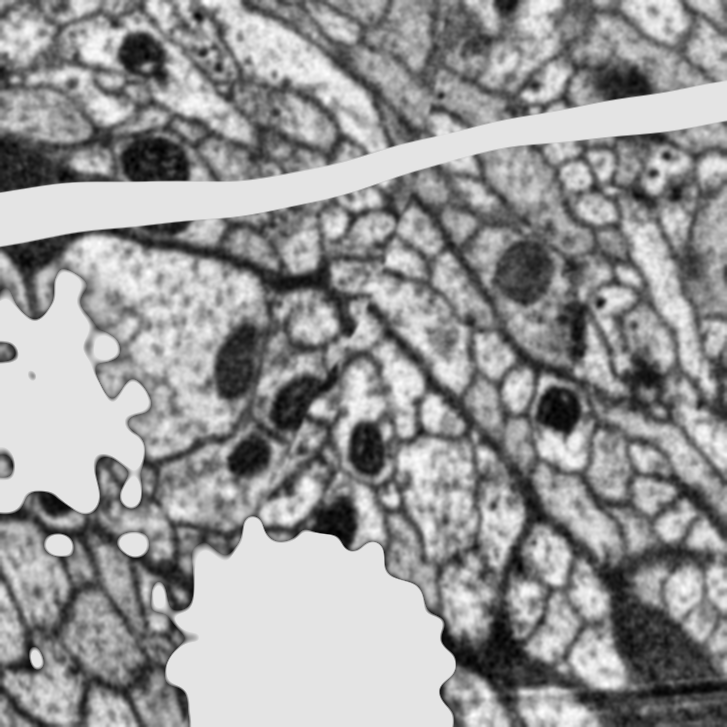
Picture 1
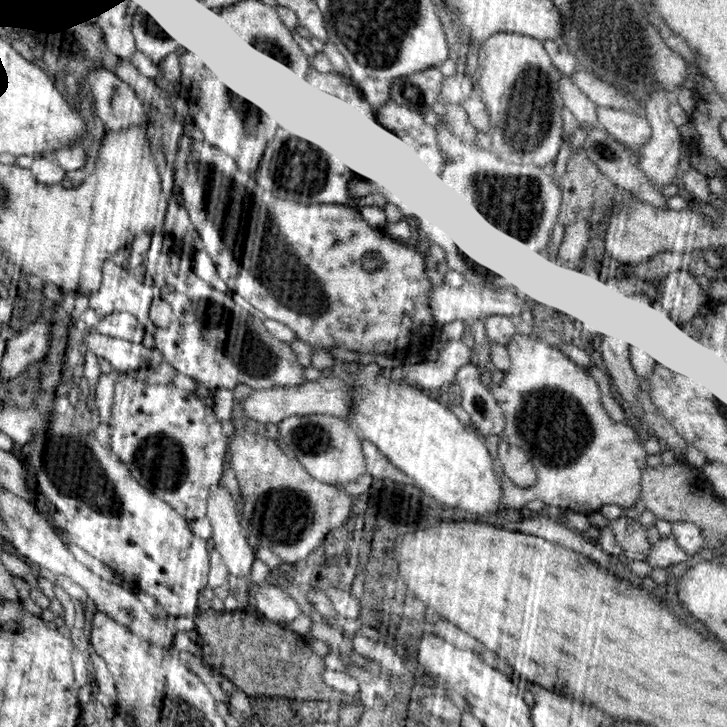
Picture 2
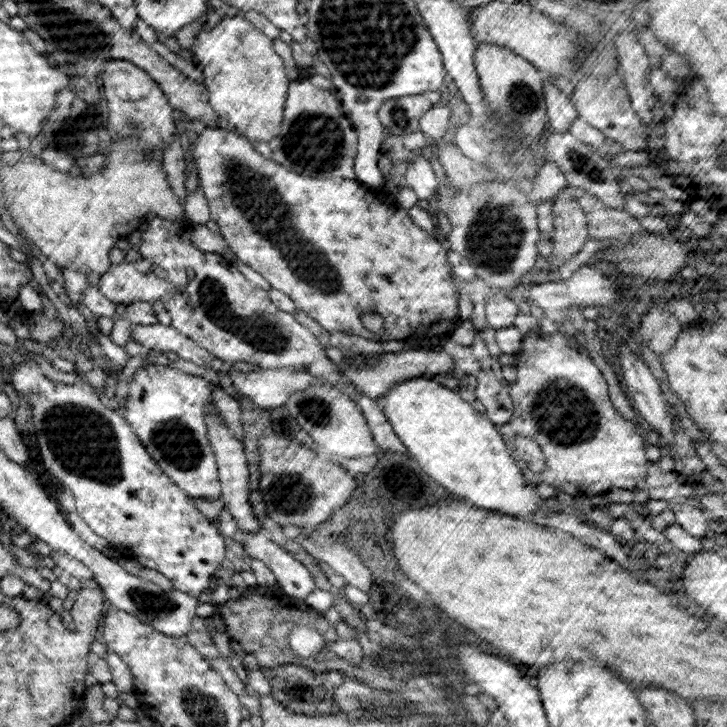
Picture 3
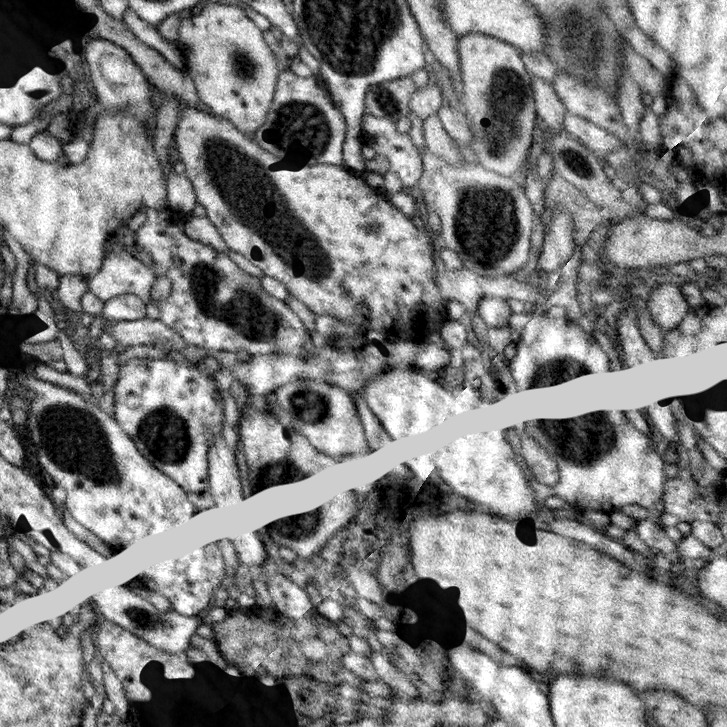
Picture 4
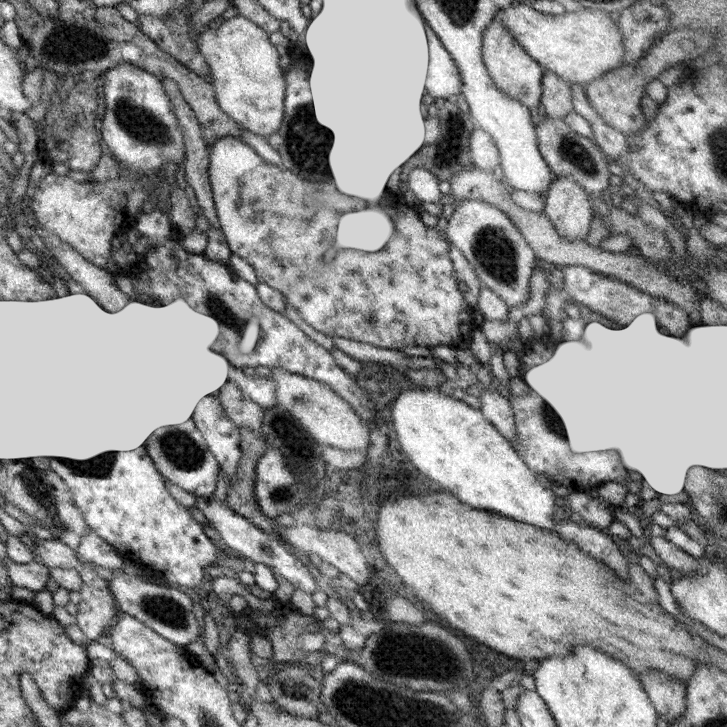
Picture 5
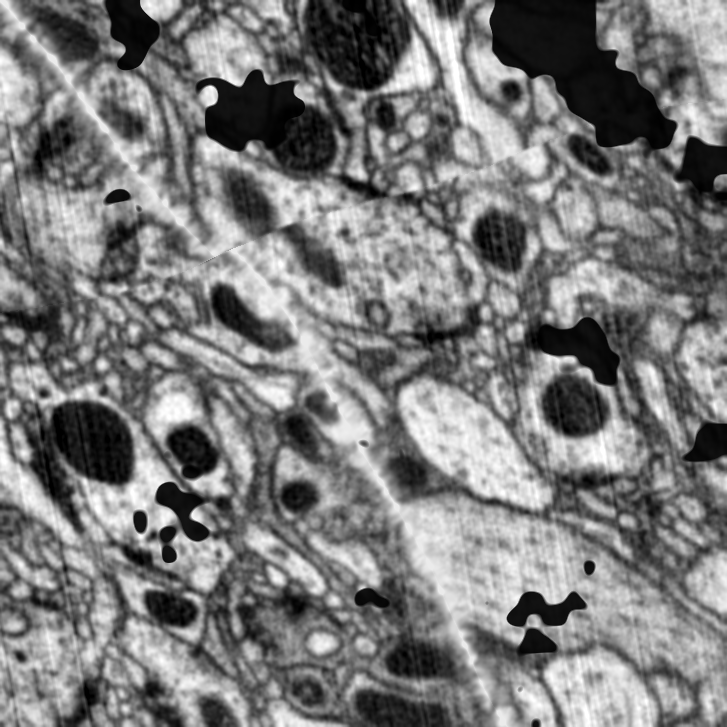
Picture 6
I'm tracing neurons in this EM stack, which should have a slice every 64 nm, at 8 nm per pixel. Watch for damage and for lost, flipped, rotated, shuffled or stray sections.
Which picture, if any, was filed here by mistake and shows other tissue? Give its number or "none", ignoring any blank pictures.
1

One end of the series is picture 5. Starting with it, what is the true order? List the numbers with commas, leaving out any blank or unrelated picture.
5, 6, 3, 4, 2

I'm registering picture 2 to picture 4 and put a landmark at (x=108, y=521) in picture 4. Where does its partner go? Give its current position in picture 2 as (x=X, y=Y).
(x=106, y=545)

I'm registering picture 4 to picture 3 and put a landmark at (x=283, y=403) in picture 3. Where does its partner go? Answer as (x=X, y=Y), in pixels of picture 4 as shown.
(x=271, y=393)

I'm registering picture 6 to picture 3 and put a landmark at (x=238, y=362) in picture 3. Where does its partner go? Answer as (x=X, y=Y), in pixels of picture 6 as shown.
(x=251, y=364)

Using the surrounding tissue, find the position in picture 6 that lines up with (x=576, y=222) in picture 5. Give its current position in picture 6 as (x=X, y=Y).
(x=583, y=214)

